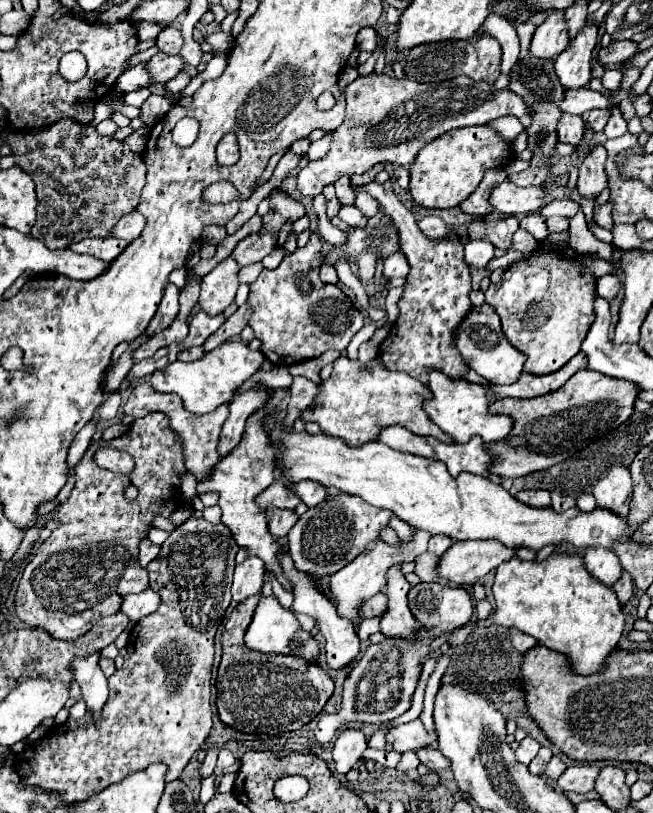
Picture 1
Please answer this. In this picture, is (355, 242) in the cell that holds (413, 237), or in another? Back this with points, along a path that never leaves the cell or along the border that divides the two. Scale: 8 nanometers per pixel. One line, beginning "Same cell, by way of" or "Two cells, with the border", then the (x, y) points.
Two cells, with the border (379, 208), (382, 208), (390, 215), (396, 229), (398, 229), (401, 251)

